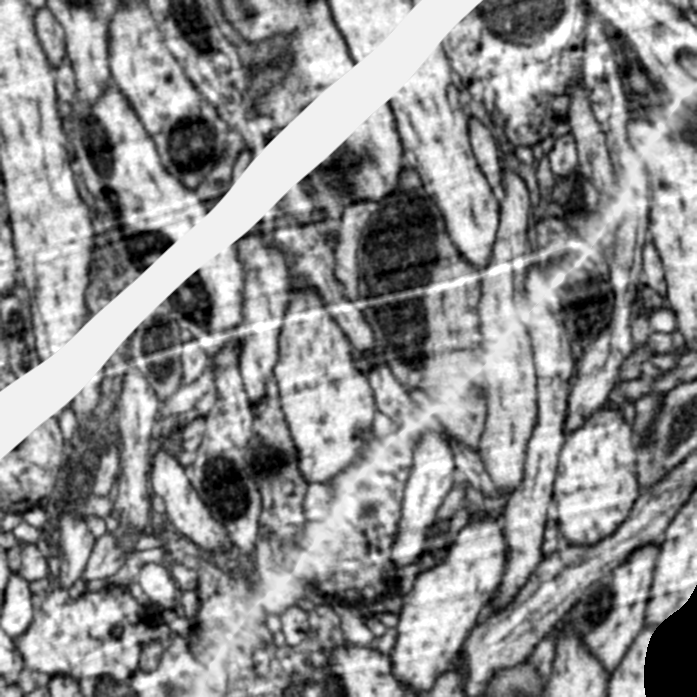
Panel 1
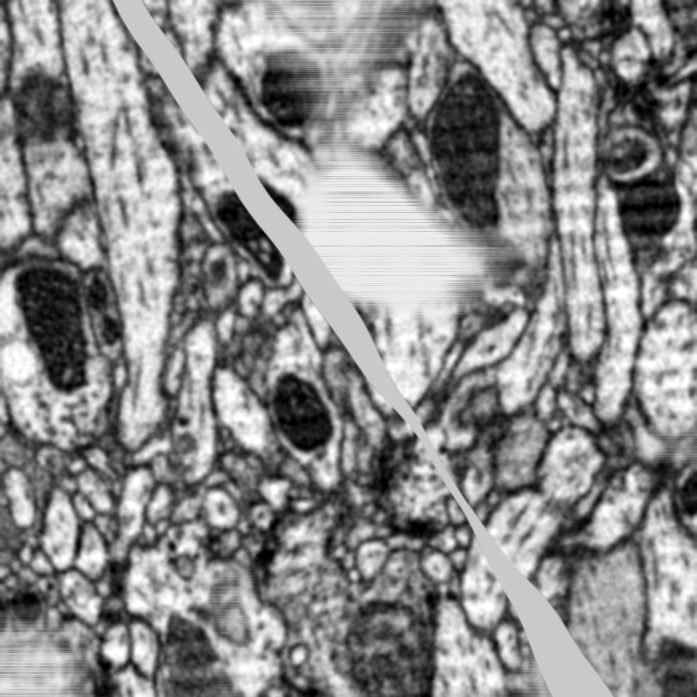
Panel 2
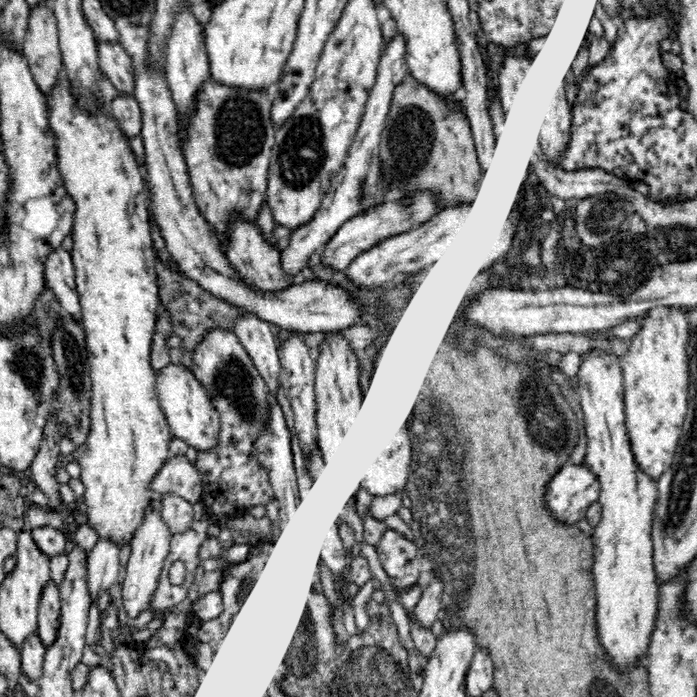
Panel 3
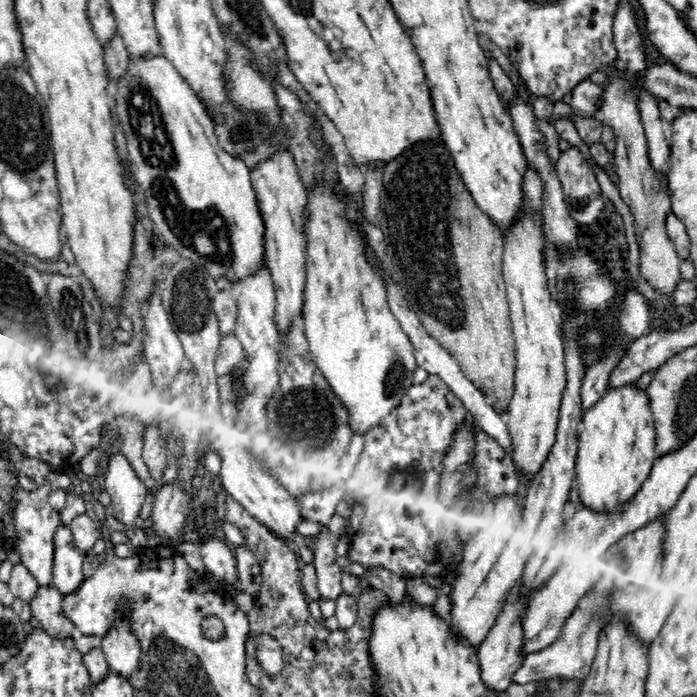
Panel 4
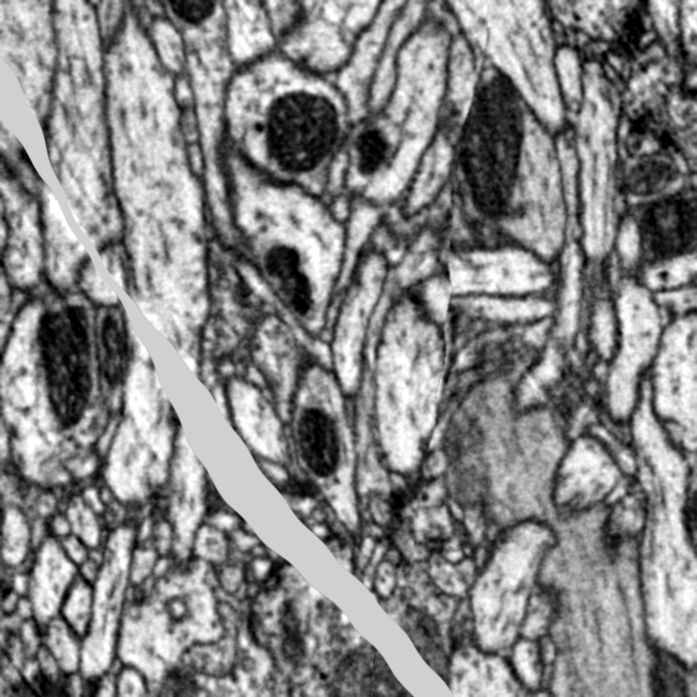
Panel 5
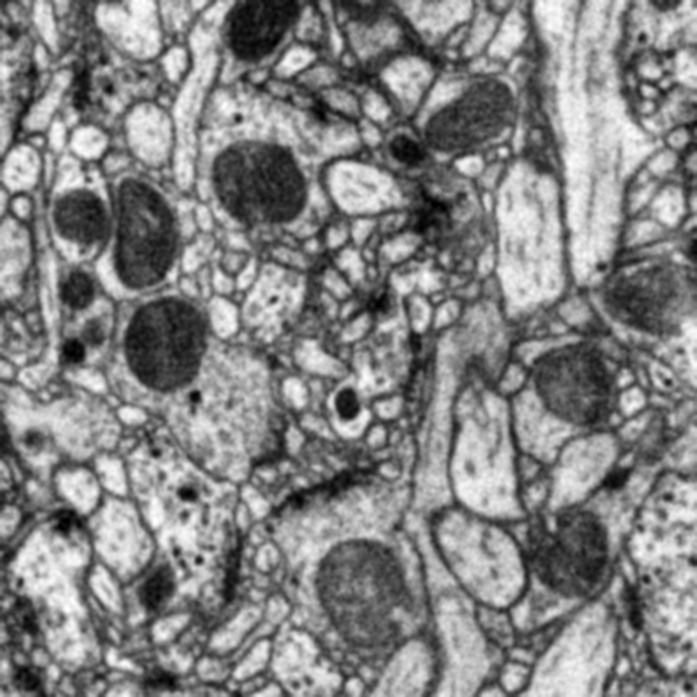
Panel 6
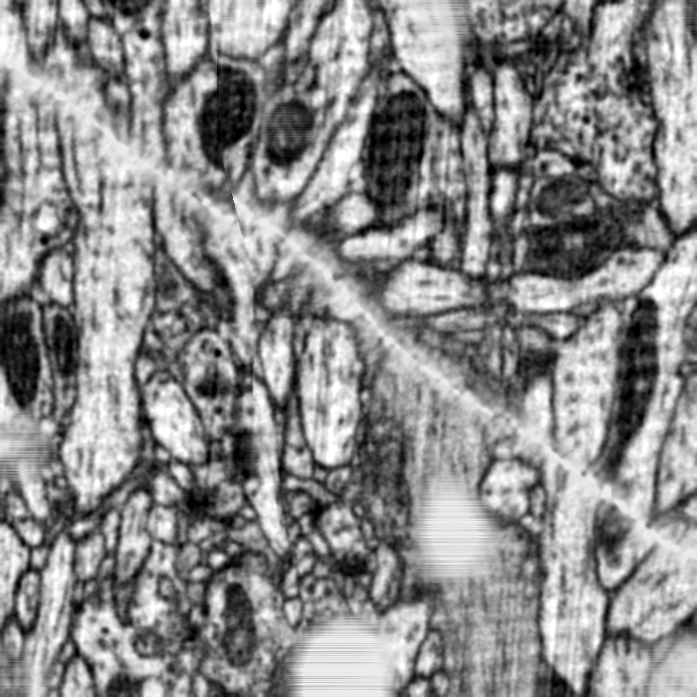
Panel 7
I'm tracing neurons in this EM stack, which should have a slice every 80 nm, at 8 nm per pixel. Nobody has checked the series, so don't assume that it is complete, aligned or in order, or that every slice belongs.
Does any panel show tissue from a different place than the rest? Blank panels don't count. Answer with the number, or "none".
6

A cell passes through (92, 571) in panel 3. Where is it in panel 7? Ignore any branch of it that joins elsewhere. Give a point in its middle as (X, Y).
(90, 551)

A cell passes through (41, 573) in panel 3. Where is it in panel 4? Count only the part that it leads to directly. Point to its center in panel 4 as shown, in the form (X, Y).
(36, 523)

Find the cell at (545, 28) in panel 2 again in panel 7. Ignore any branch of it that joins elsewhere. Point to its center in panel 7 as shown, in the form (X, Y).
(481, 85)

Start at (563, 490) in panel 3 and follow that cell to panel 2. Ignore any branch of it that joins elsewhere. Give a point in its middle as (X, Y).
(512, 541)

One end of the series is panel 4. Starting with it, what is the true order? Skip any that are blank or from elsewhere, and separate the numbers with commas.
4, 1, 2, 5, 7, 3

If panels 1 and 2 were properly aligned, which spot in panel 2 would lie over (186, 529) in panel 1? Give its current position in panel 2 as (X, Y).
(258, 458)

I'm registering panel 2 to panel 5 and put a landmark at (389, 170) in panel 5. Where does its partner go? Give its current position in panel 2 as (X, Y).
(370, 134)

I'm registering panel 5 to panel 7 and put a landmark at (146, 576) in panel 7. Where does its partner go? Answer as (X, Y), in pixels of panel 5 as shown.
(195, 592)

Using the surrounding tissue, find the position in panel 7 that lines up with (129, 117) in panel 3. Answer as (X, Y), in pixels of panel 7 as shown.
(123, 111)

